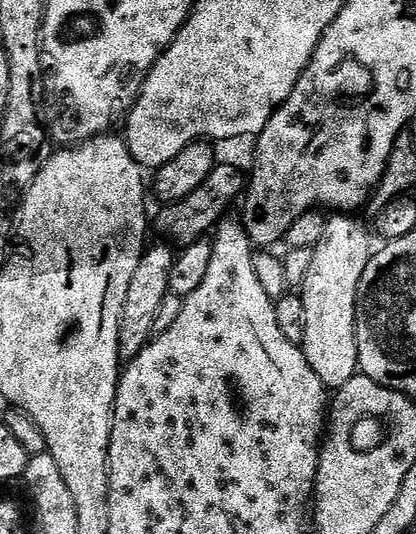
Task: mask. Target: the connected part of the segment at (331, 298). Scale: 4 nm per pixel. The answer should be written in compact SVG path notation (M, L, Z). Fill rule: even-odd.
M334 214L326 221L324 238L315 246L312 266L304 278L300 295L304 302L304 338L300 345L308 366L327 389L344 386L359 371L356 342L356 298L360 278L372 255L371 233L361 228L350 214Z

